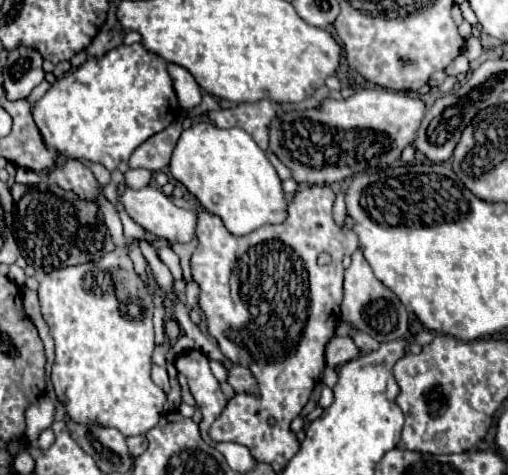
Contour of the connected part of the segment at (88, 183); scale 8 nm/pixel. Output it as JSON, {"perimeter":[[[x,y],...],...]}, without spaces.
{"perimeter":[[[76,159],[58,163],[48,173],[48,181],[62,189],[72,189],[80,199],[96,201],[96,193],[98,193],[96,177],[92,175],[92,171],[86,165],[82,165]]]}

